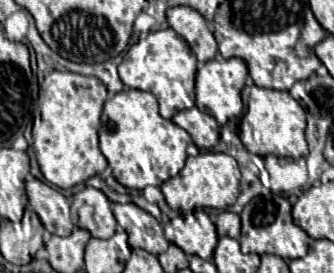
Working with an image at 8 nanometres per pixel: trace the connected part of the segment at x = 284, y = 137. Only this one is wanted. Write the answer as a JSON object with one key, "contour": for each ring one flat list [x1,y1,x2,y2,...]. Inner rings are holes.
{"contour":[[246,85,242,90,242,100,247,103,245,117,241,119,241,141,243,145,259,155,277,155,277,157,305,157,307,141,305,141,305,109,287,93,275,89,263,89,257,85]]}

